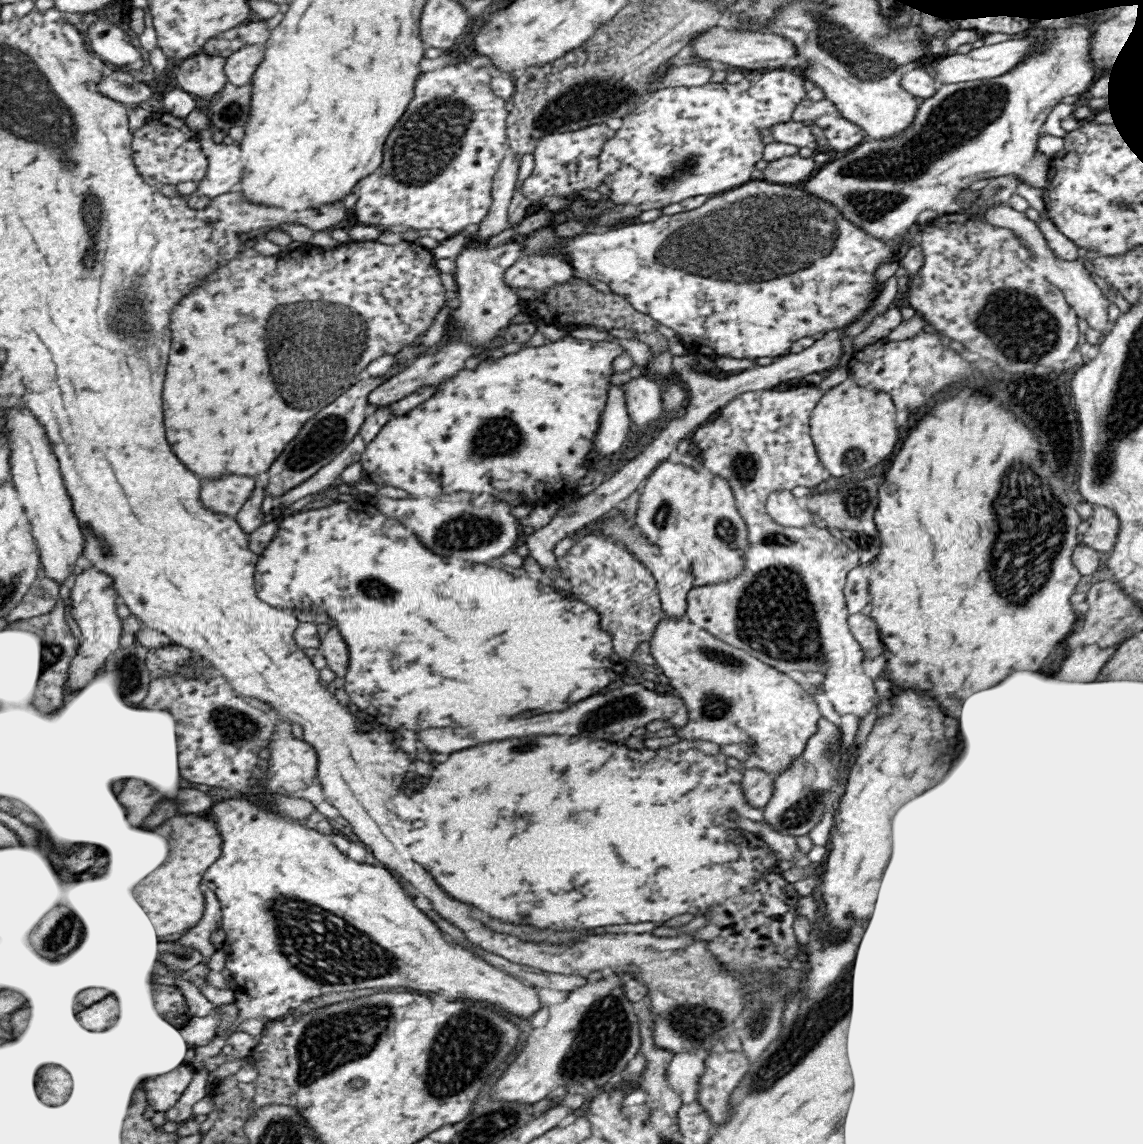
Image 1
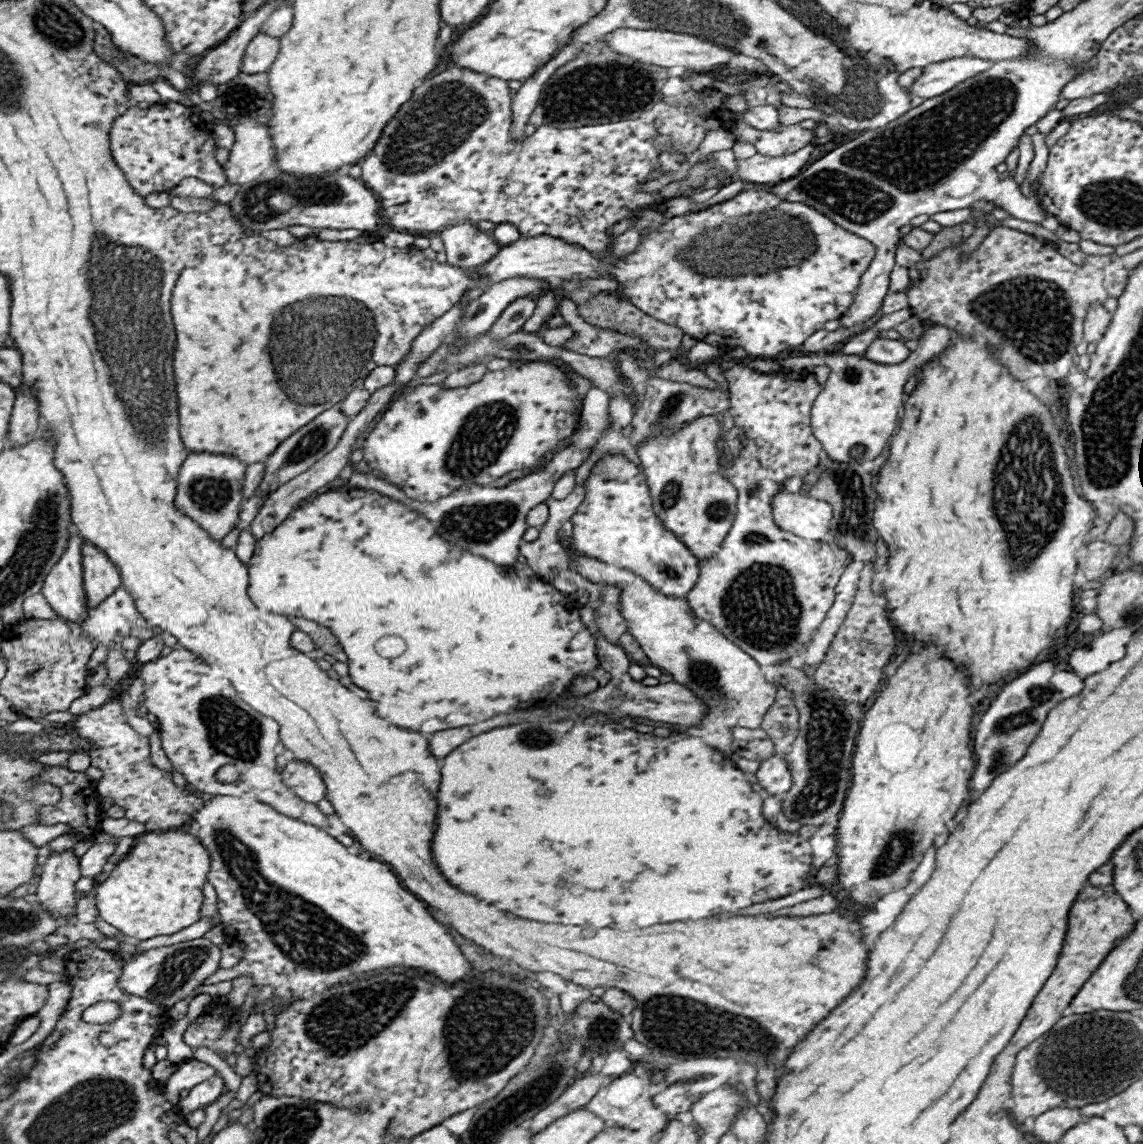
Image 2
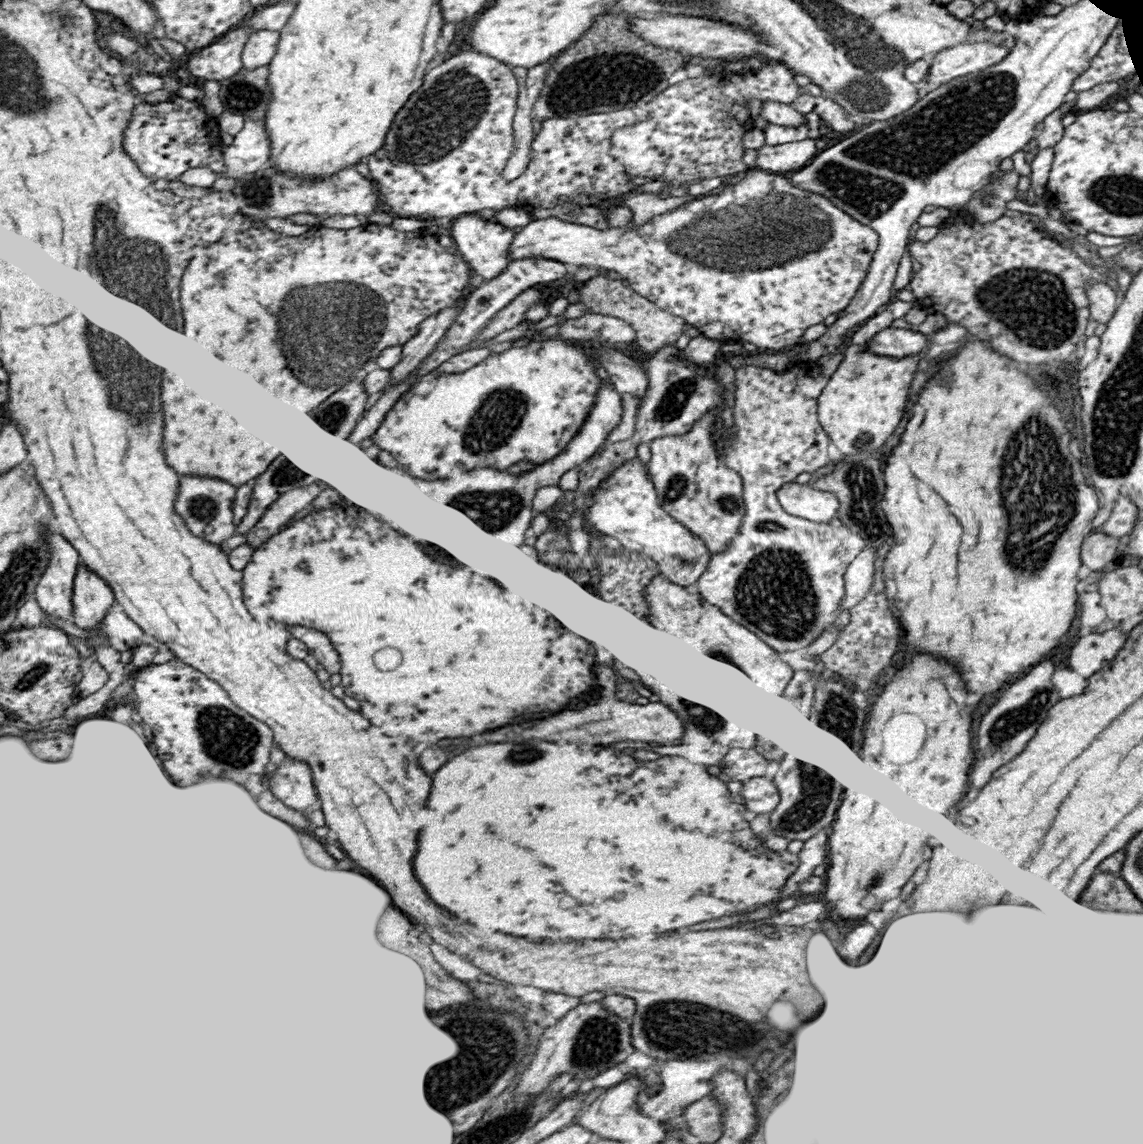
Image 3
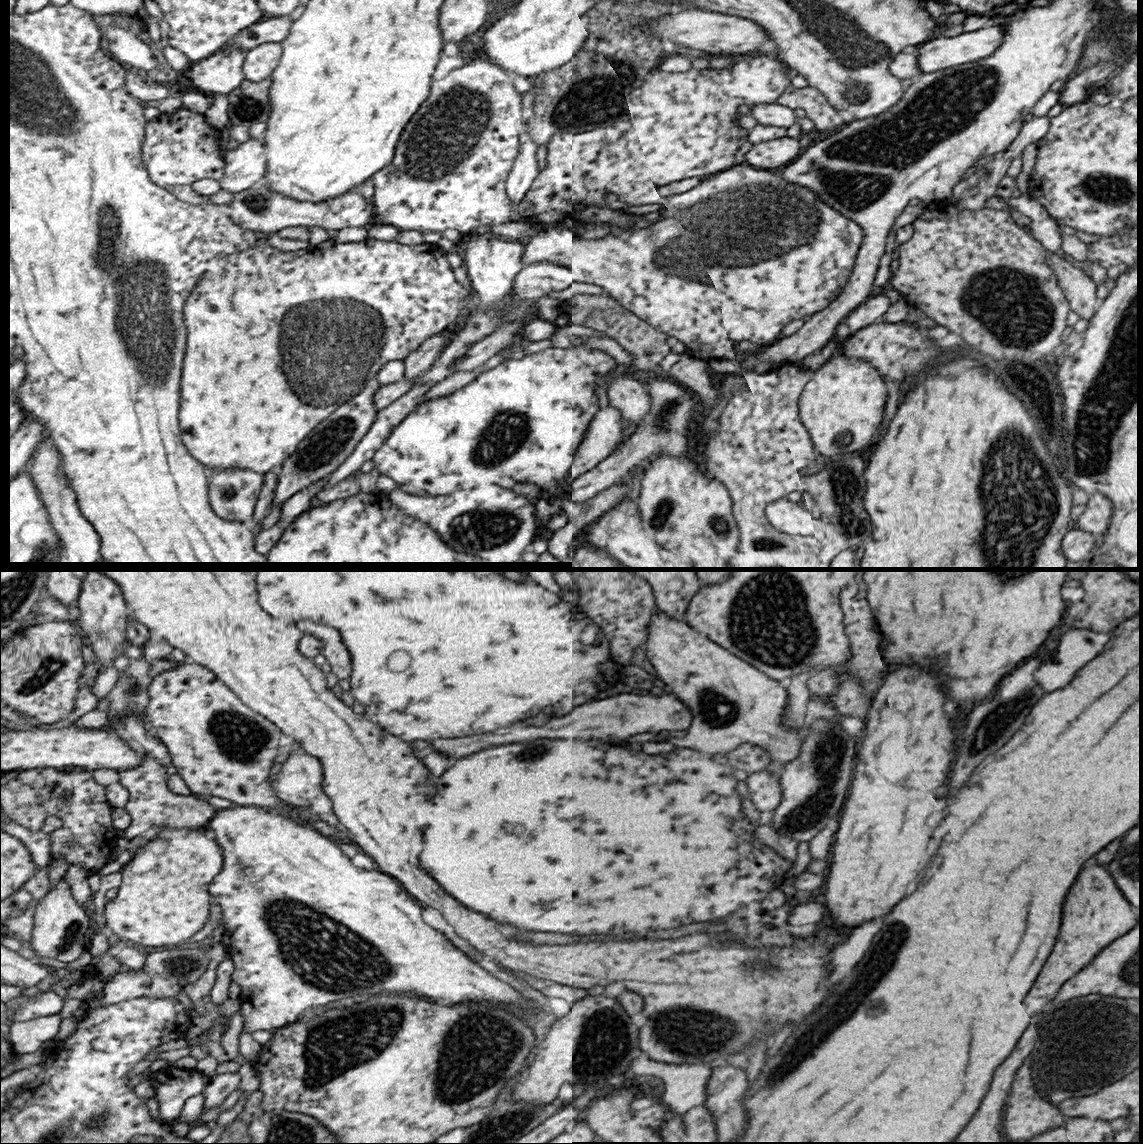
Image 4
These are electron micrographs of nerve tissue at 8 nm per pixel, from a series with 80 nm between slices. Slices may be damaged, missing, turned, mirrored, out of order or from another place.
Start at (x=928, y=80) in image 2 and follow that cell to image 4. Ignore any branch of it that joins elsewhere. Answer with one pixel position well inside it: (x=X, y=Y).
(x=942, y=53)

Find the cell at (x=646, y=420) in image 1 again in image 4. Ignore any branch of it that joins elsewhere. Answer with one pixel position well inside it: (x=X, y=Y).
(x=631, y=399)

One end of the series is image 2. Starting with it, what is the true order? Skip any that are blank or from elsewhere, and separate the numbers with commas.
2, 3, 4, 1

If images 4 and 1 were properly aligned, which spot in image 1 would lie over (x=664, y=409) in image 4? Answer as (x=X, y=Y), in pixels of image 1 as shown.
(x=666, y=404)

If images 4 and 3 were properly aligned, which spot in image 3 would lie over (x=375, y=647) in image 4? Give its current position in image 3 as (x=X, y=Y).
(x=364, y=647)

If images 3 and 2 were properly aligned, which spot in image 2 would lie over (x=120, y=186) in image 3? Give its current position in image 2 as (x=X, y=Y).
(x=114, y=196)

